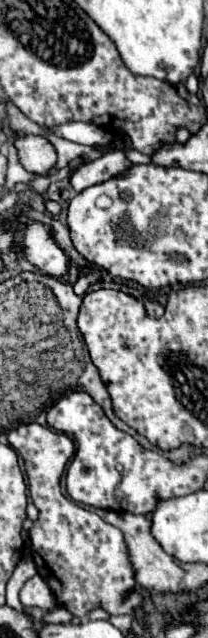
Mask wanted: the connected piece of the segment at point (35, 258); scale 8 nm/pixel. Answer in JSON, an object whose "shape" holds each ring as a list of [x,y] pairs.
{"shape":[[[19,216],[19,222],[25,224],[25,258],[37,268],[45,270],[51,276],[65,276],[69,266],[69,256],[53,240],[53,230],[41,222]]]}

